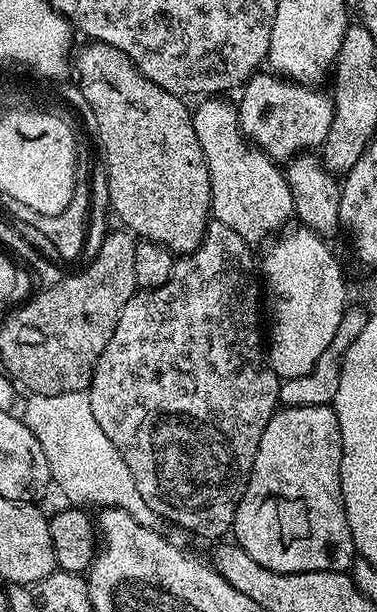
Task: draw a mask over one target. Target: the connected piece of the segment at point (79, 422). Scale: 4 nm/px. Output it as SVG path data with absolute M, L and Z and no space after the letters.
M86 392L81 393L62 393L61 395L41 395L36 397L34 395L26 398L27 406L21 412L21 420L27 424L29 431L33 431L33 435L37 439L37 443L41 443L41 451L45 451L45 459L49 463L49 471L51 472L52 482L68 497L70 504L75 507L88 507L87 505L99 505L103 509L120 509L129 515L133 515L133 519L137 519L137 523L141 523L145 527L151 529L151 521L161 521L160 514L151 510L145 505L141 499L140 492L137 491L136 484L133 483L133 475L129 475L129 467L125 467L125 459L121 459L121 455L117 451L117 447L113 447L113 443L109 443L109 435L105 435L105 431L101 431L101 423L97 423L97 418L93 416L93 407L91 406L90 396Z

